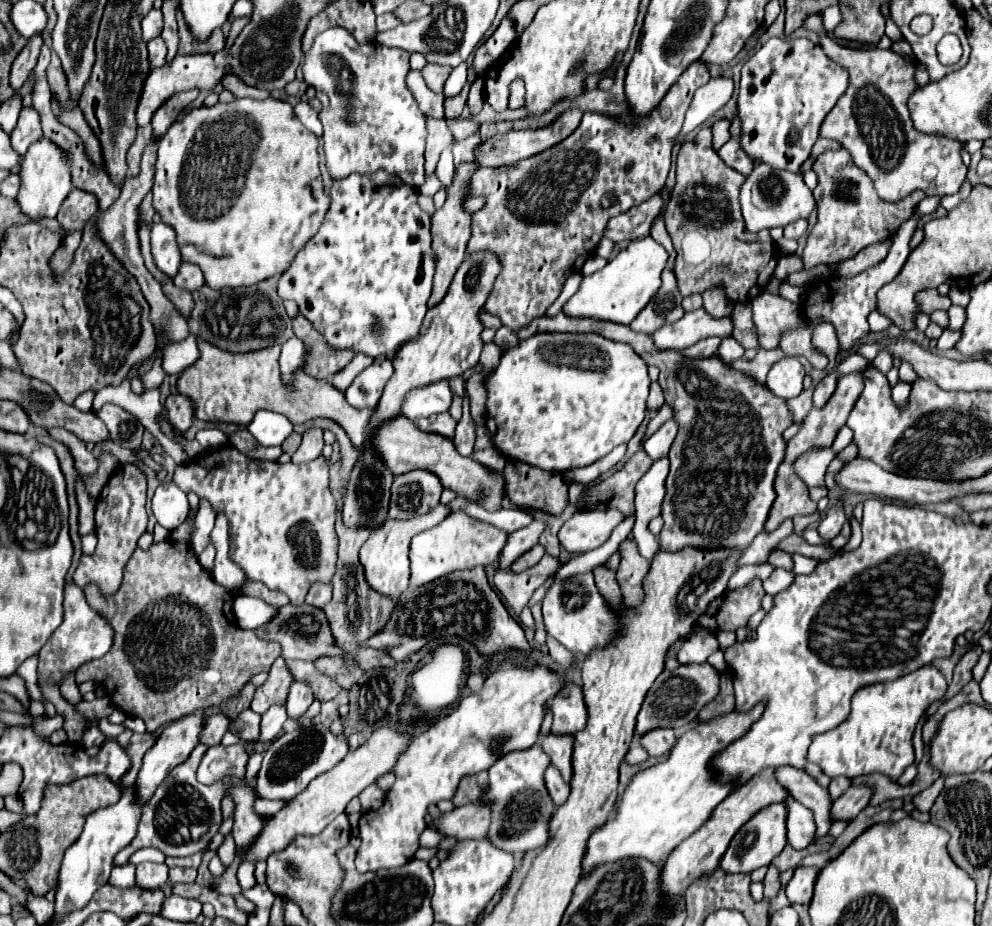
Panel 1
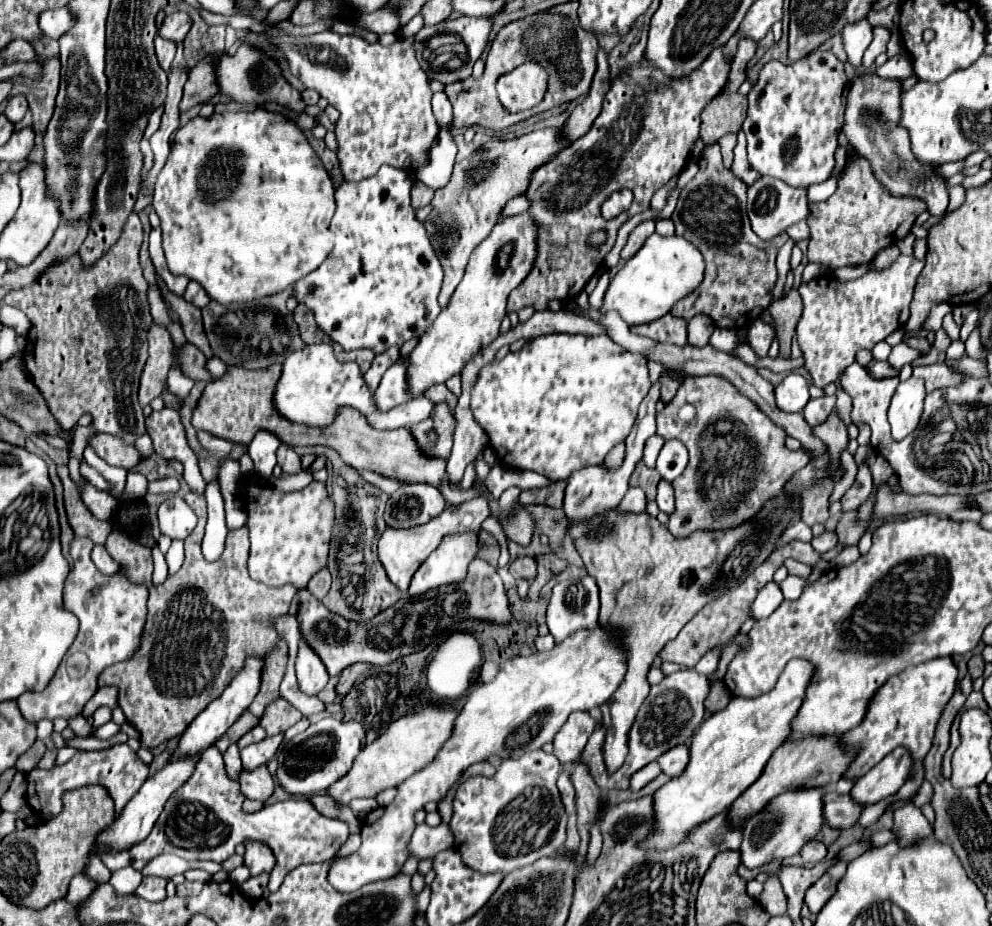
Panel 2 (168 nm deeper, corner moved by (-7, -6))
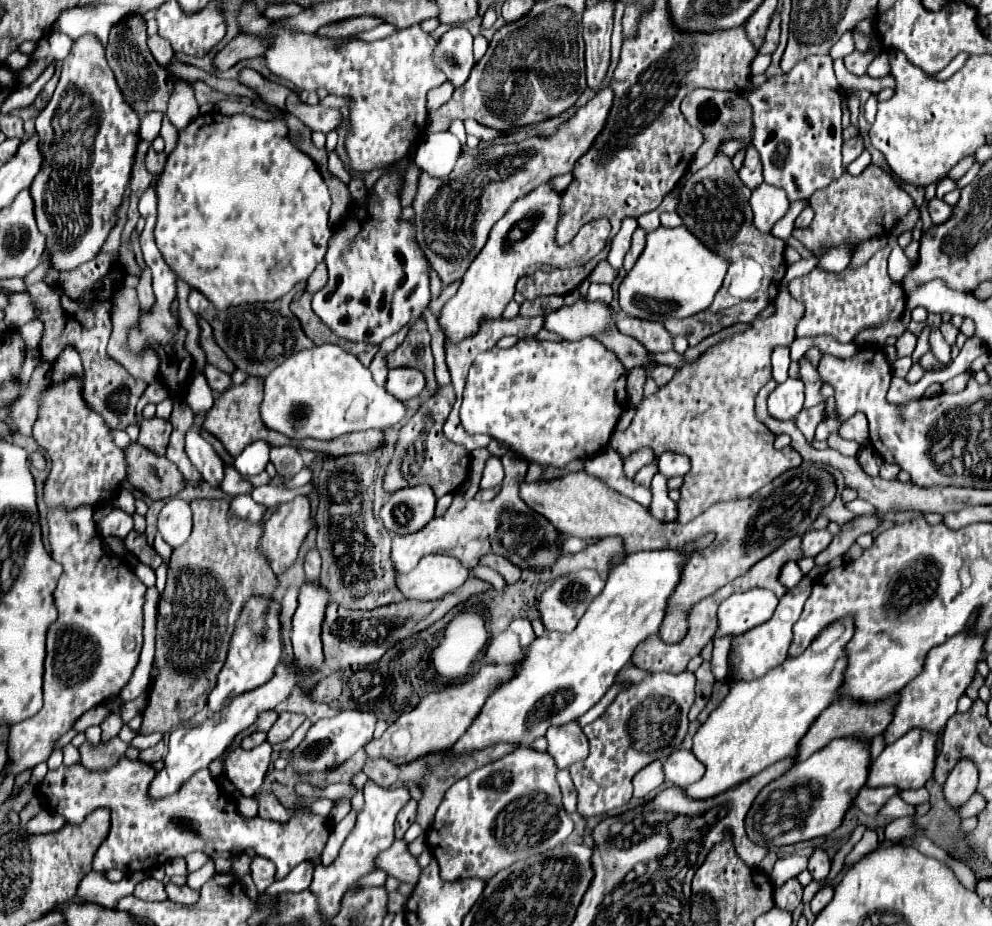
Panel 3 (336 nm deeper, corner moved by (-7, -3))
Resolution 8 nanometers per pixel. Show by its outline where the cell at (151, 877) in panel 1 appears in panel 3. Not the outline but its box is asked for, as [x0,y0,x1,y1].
[133,877,167,901]

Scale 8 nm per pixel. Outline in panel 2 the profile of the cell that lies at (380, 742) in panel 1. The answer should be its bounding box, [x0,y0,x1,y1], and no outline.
[327,706,457,806]

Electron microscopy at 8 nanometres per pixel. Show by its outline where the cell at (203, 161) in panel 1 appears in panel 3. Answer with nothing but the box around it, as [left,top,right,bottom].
[155,111,331,311]

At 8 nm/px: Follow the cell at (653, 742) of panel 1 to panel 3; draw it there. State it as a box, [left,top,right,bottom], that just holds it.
[663,749,705,787]

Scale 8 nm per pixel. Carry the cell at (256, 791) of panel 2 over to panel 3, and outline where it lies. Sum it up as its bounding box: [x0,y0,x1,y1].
[259,795,291,823]

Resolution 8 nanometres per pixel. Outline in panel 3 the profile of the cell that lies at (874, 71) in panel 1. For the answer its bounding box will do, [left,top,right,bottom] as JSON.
[927,199,953,225]

